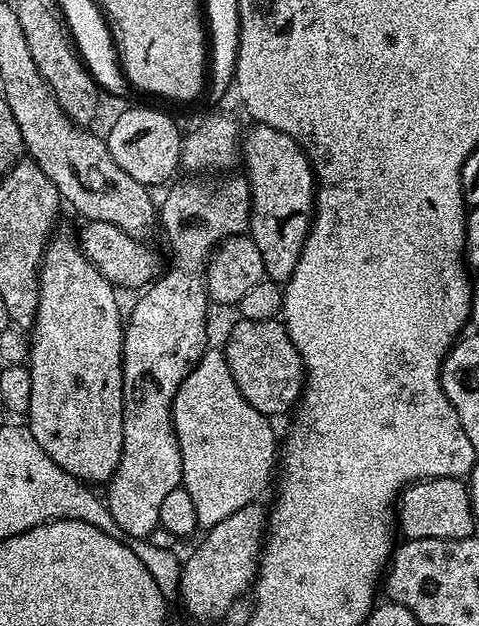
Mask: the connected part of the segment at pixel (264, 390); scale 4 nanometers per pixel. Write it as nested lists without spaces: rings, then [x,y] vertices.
[[[272,318],[238,320],[226,338],[224,353],[232,380],[236,380],[236,388],[240,388],[240,396],[244,396],[256,412],[275,416],[295,405],[304,389],[304,367],[300,352],[296,352],[296,346],[281,321]]]

